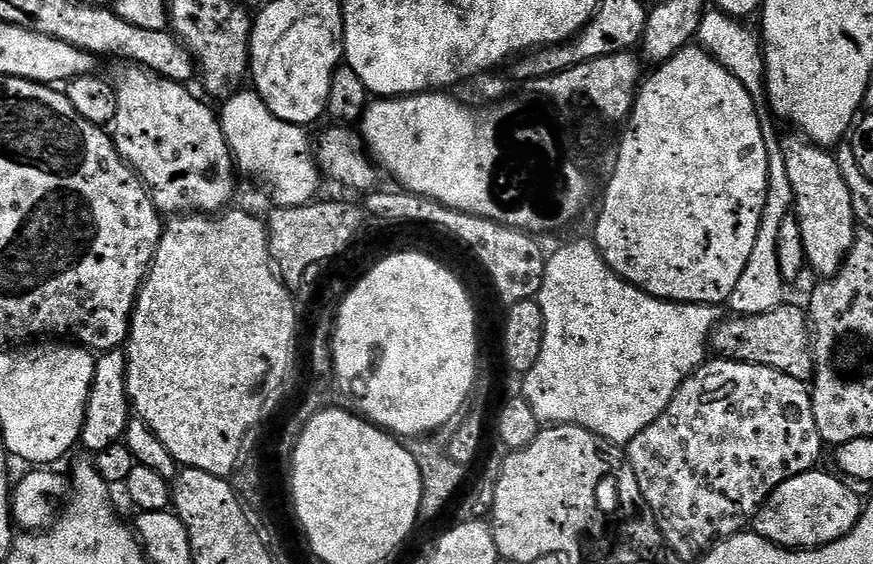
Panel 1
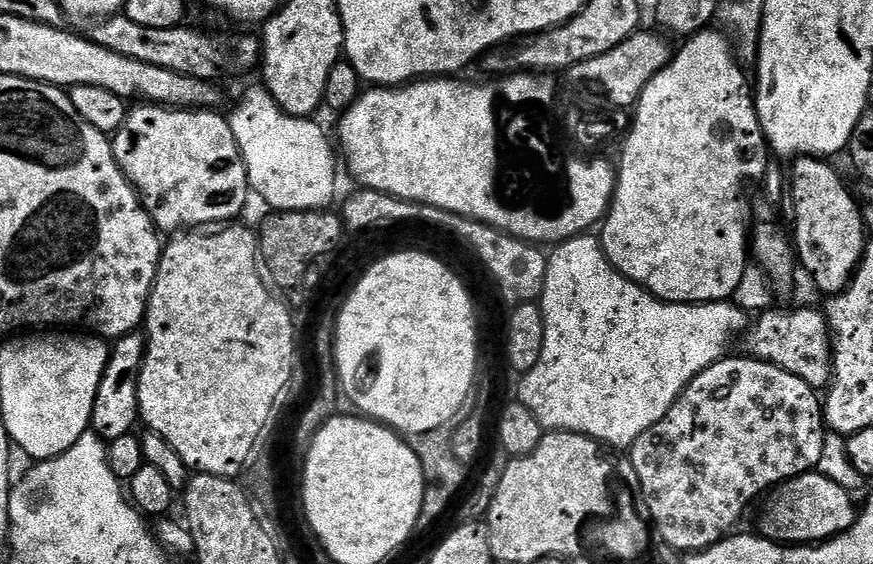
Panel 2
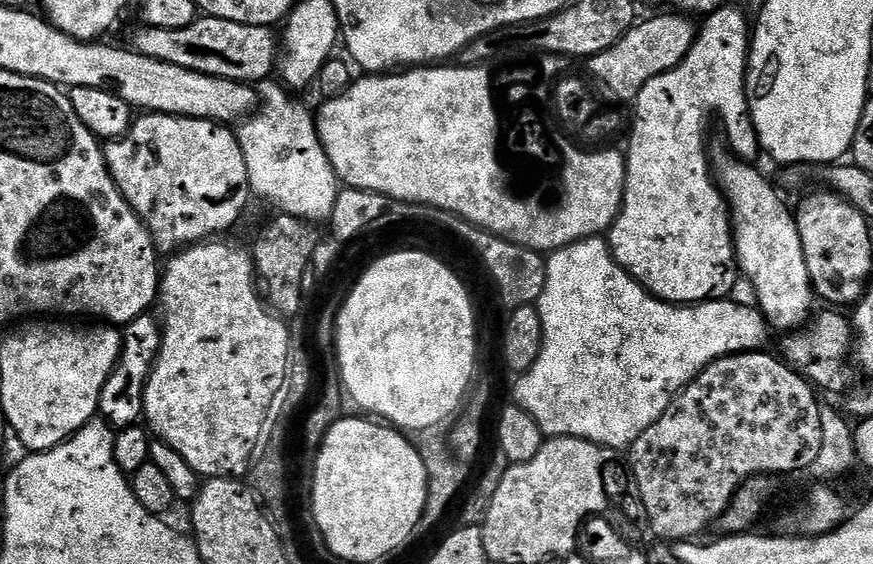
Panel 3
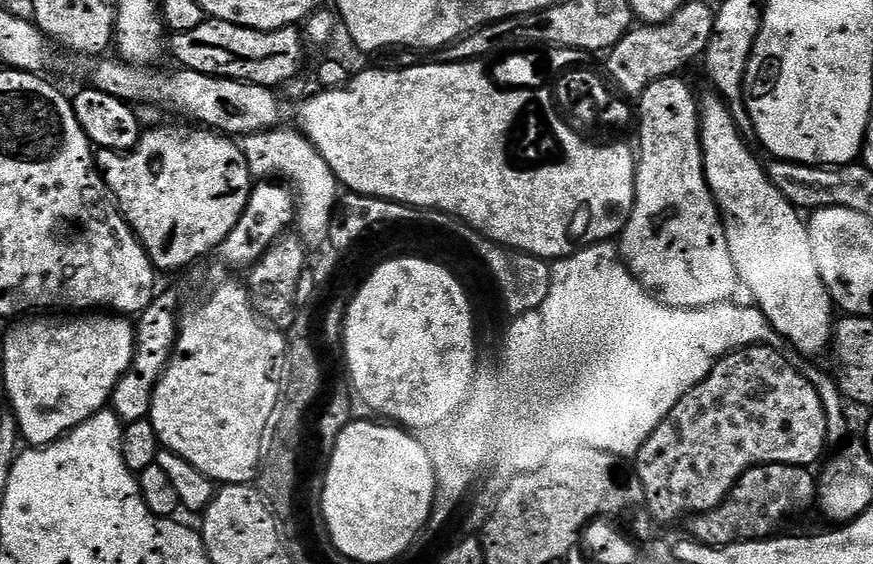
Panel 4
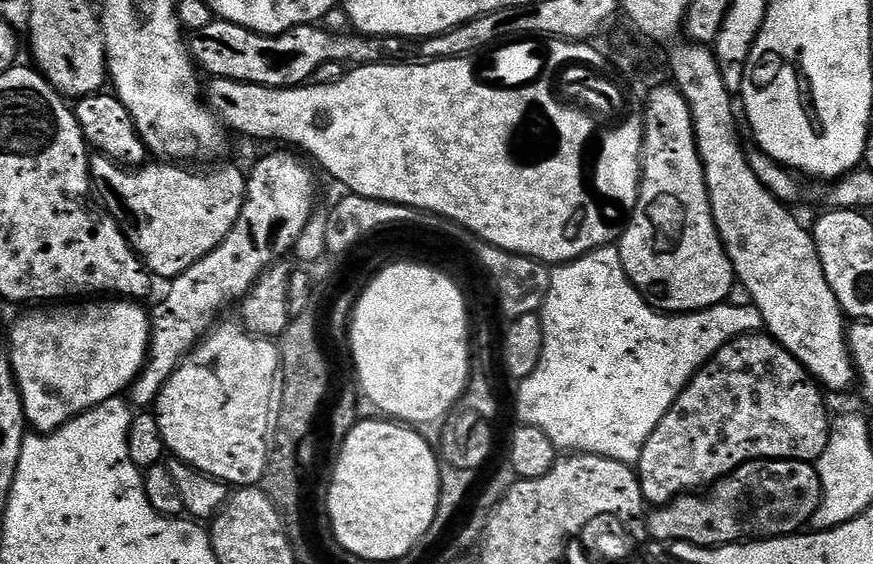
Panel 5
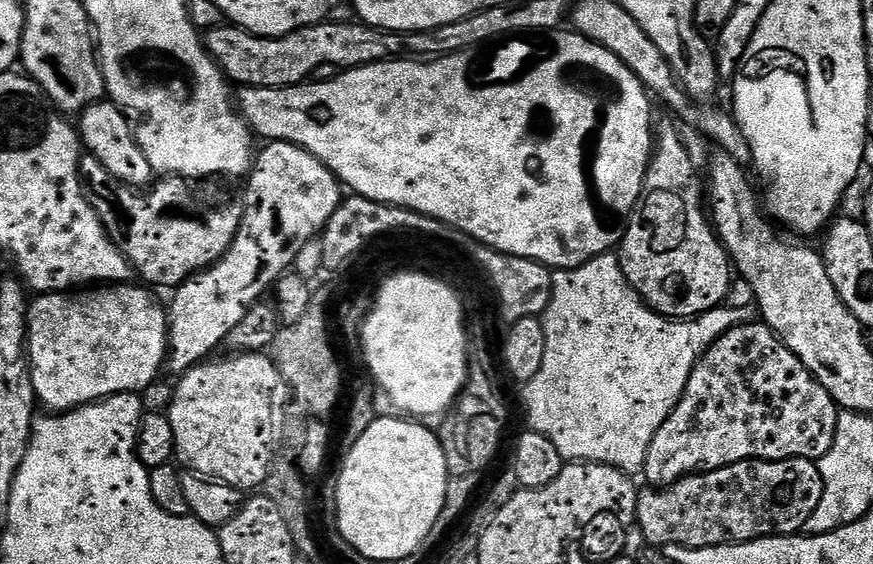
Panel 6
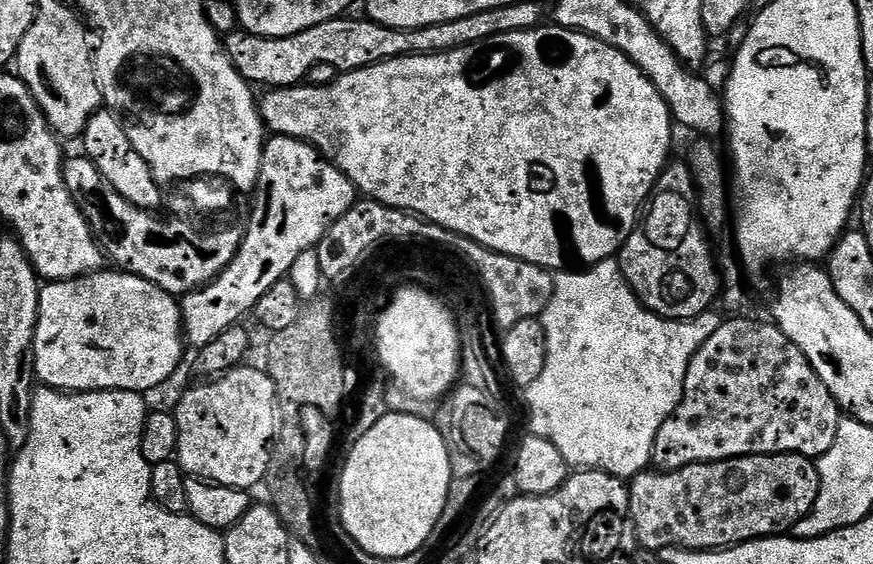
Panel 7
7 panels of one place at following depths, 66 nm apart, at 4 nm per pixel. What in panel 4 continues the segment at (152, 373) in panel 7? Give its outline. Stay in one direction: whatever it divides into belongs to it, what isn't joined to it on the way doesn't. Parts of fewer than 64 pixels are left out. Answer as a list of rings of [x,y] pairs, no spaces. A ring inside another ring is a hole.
[[[84,314],[81,320],[32,320],[36,318],[20,318],[16,324],[4,336],[4,388],[8,391],[8,400],[12,403],[11,415],[16,417],[16,424],[20,428],[21,437],[29,445],[43,446],[53,444],[61,436],[67,434],[71,428],[77,428],[86,418],[90,418],[96,412],[105,411],[106,405],[112,399],[114,386],[126,374],[126,370],[132,367],[134,358],[134,346],[136,345],[136,330],[131,319],[120,314]]]

